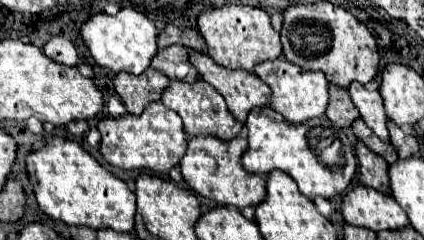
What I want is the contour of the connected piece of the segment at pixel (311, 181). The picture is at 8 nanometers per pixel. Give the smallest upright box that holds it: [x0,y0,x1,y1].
[241,106,357,198]

